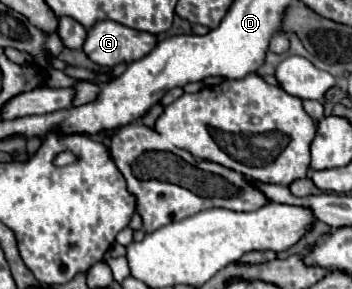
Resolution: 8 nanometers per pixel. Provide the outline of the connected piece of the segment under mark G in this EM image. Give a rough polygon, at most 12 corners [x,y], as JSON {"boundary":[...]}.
{"boundary":[[115,21],[87,31],[83,51],[113,67],[149,55],[157,37]]}

